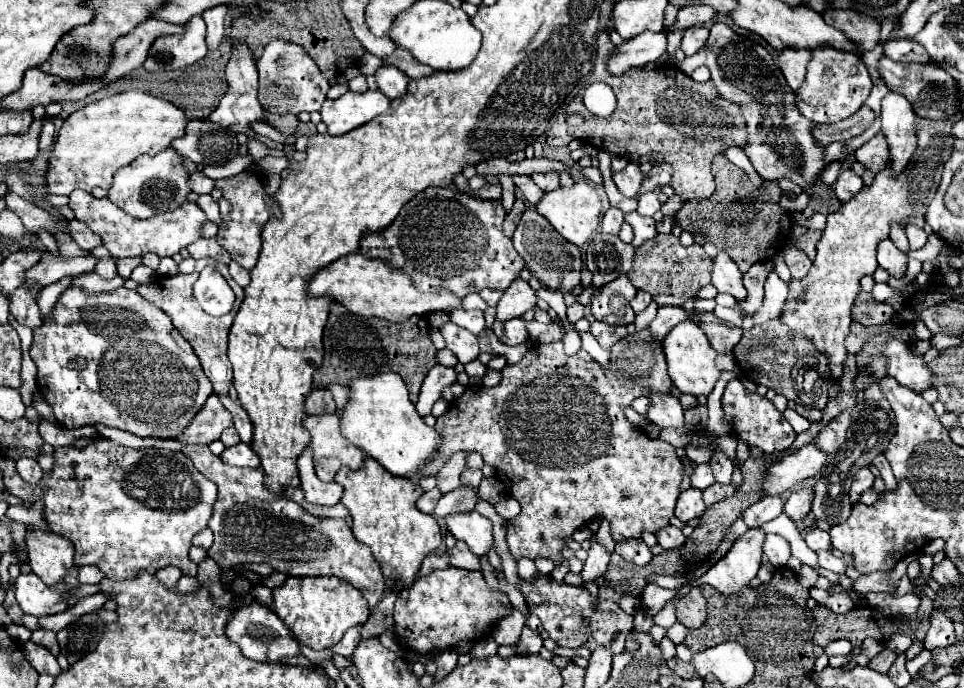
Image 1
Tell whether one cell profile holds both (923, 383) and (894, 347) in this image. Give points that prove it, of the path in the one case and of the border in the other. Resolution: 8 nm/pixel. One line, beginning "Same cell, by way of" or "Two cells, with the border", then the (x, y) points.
Same cell, by way of (903, 362)

